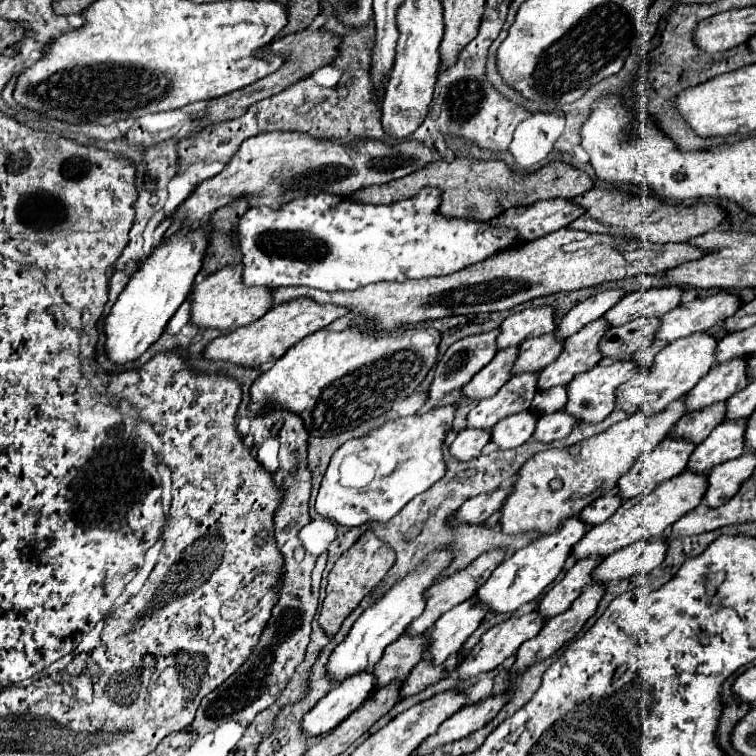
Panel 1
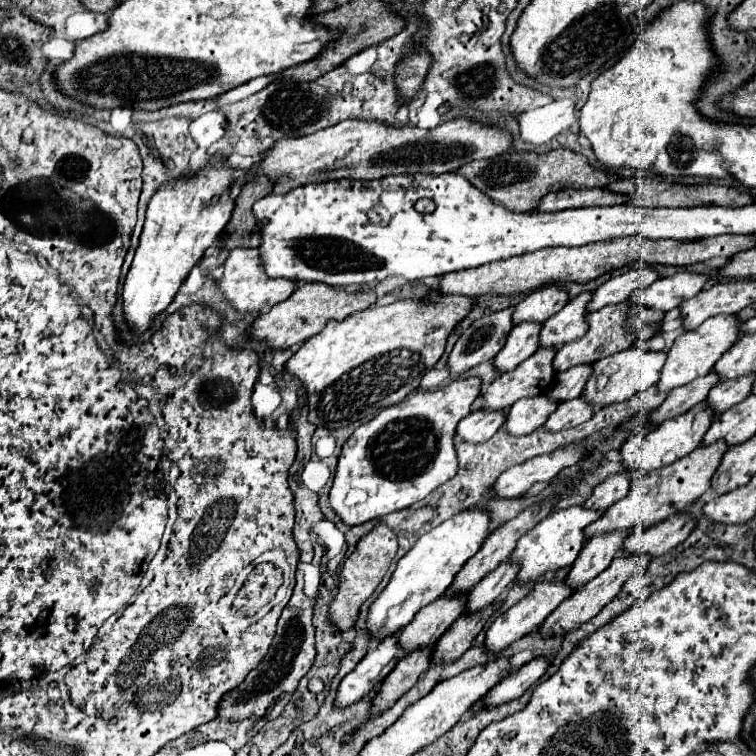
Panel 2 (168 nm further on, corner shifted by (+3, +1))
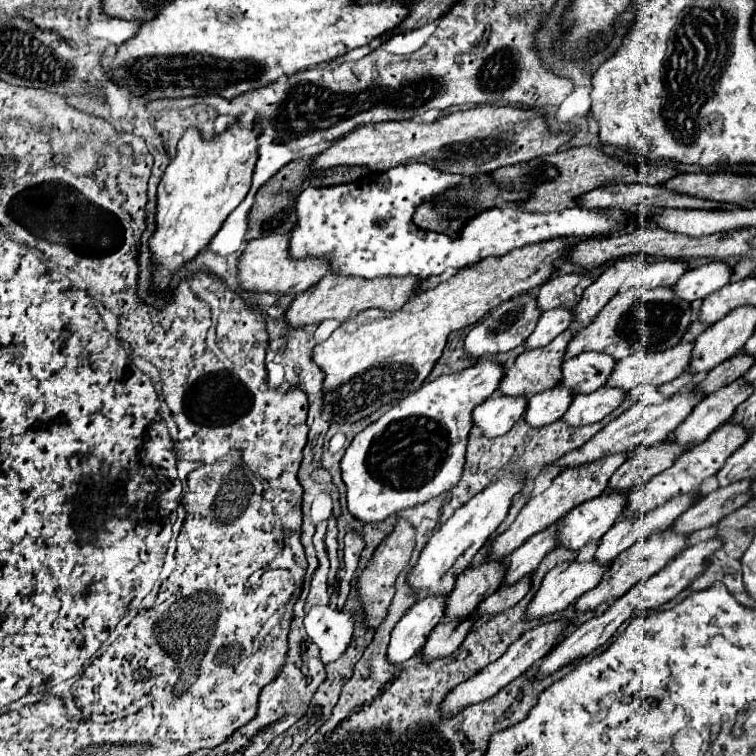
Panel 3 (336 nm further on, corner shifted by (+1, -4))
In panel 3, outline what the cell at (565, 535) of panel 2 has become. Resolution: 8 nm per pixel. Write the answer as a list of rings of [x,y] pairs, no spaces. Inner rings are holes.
[[[610,492],[596,496],[558,522],[558,546],[580,550],[592,540],[600,540],[624,514],[628,492]]]

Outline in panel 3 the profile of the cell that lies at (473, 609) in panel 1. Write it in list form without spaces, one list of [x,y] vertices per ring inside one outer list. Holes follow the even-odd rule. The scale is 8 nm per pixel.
[[[556,524],[534,534],[532,538],[528,538],[526,544],[522,544],[520,548],[516,548],[510,554],[504,584],[514,584],[514,582],[524,578],[526,574],[532,574],[538,568],[542,558],[554,548],[554,526]]]

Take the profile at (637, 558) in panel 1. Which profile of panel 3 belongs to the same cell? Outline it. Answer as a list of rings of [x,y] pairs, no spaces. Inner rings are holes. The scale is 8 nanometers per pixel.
[[[742,480],[702,496],[690,510],[686,510],[674,522],[672,530],[680,534],[692,534],[696,530],[718,524],[724,516],[742,508],[746,502],[750,502],[752,498],[750,486],[752,486],[752,480]]]

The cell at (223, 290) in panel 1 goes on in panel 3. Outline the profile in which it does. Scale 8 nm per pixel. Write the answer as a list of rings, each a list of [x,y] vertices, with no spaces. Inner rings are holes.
[[[274,234],[266,238],[250,240],[242,260],[238,264],[240,284],[246,290],[254,292],[280,292],[280,294],[300,294],[314,286],[328,270],[326,262],[318,262],[318,258],[290,258],[290,234]]]

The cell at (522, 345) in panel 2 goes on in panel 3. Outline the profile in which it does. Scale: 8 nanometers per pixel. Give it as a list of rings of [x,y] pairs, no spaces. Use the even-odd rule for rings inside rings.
[[[554,308],[554,310],[542,312],[536,330],[526,340],[526,350],[546,346],[546,342],[552,342],[558,334],[562,334],[572,320],[574,320],[574,310]]]

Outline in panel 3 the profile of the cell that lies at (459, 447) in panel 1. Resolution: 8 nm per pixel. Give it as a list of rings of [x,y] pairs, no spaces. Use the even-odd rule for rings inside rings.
[[[496,396],[484,400],[480,406],[474,408],[474,424],[484,430],[484,436],[494,438],[506,434],[516,420],[524,414],[528,406],[526,396]]]

